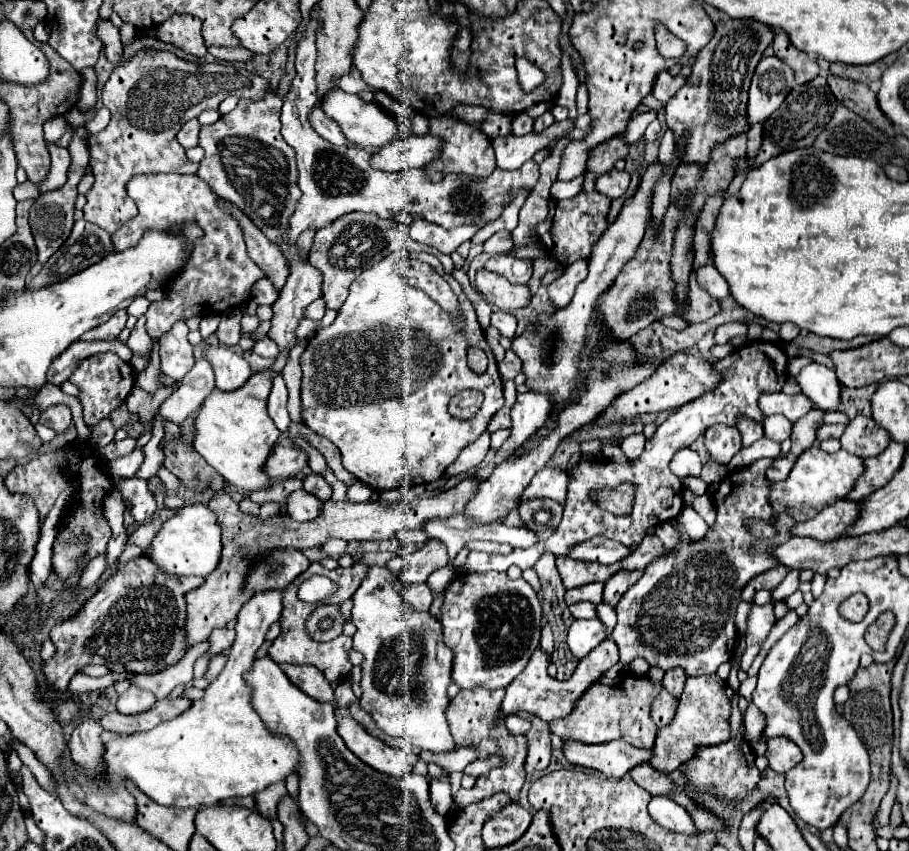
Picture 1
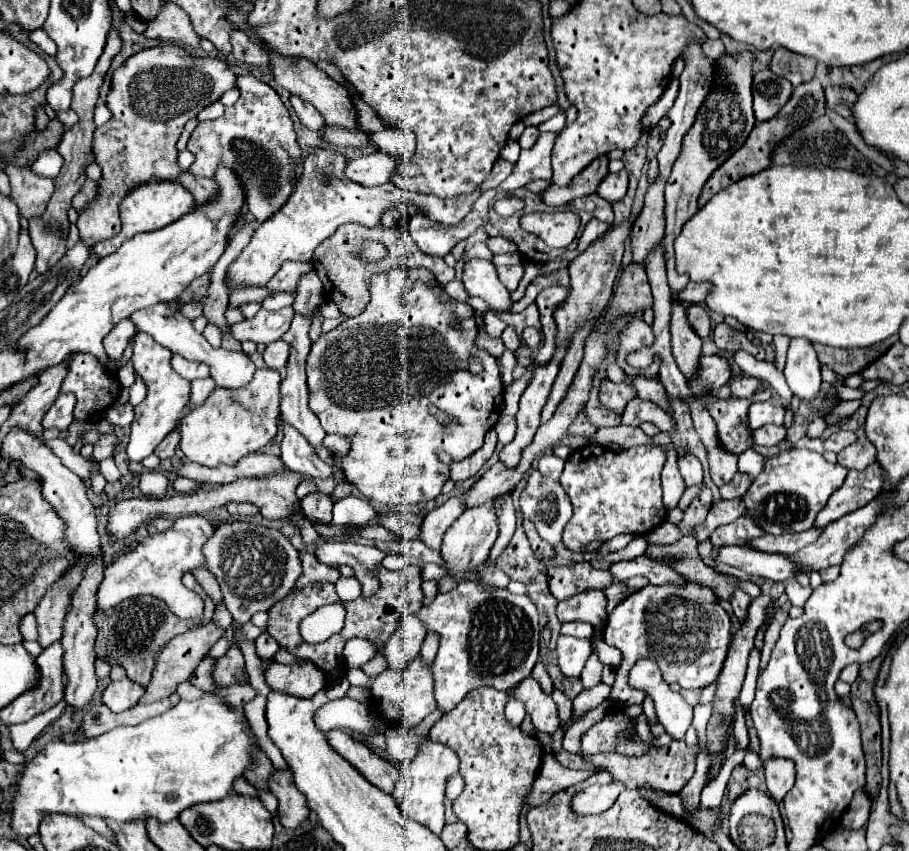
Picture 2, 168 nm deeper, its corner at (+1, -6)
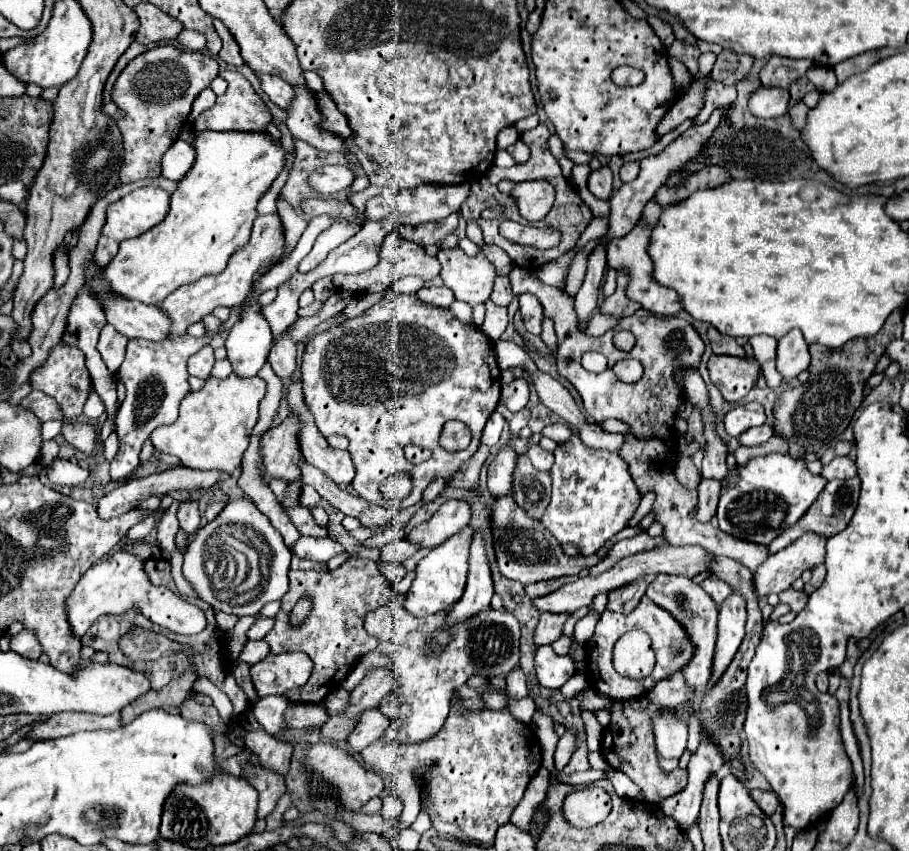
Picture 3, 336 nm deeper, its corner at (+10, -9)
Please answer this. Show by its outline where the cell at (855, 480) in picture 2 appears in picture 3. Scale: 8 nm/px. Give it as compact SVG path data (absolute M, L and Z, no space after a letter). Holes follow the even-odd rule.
M855 476L851 480L831 480L825 490L819 494L819 498L813 502L813 506L807 510L807 514L795 524L791 526L785 534L781 534L781 538L775 538L771 544L769 544L769 550L771 554L779 552L781 548L789 546L793 540L797 540L805 530L815 530L819 534L827 534L827 536L833 536L841 530L845 530L845 526L849 524L855 508L857 508L857 498L859 498L859 486L861 486L861 480Z

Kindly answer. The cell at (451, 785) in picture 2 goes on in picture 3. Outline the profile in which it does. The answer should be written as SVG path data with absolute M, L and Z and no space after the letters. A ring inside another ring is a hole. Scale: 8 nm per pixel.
M421 810L419 816L417 816L417 820L411 824L411 828L413 828L415 832L419 832L419 834L423 834L427 828L431 828L431 818L429 818L429 814L427 814L425 810Z

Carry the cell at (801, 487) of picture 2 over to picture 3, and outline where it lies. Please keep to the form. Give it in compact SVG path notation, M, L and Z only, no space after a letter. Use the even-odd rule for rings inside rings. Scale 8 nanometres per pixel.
M767 454L753 458L745 466L741 466L739 482L731 490L725 490L719 498L719 528L741 540L769 544L807 512L825 484L827 480L821 478L821 474L811 474L803 460L795 460L785 454Z

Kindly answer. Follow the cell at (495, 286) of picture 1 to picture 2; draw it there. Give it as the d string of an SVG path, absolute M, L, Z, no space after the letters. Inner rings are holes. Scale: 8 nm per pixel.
M470 259L464 265L462 283L470 297L480 297L494 309L506 311L512 307L510 293L506 291L506 287L502 287L502 283L496 275L496 267L490 261Z

